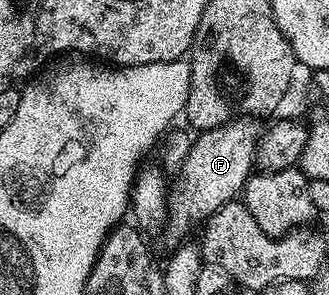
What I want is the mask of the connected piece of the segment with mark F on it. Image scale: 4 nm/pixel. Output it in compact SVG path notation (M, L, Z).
M251 117L235 119L232 123L200 131L192 138L189 155L181 169L174 172L167 189L165 232L171 245L186 240L195 222L205 221L242 192L255 167L255 146L261 134L261 127L255 123L258 122Z

